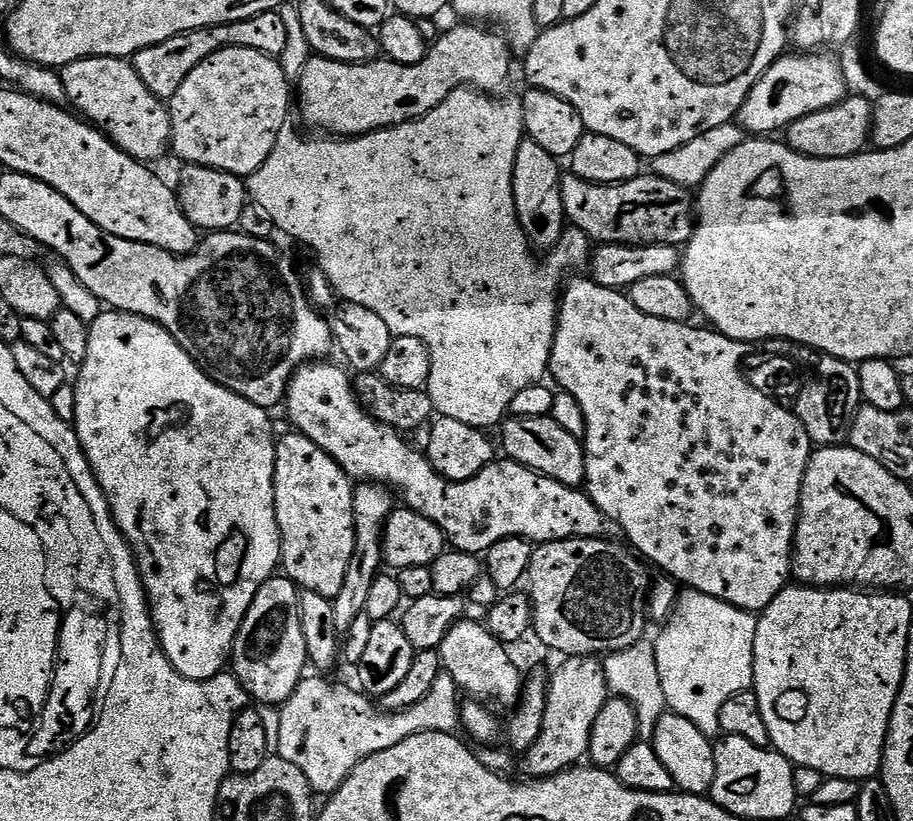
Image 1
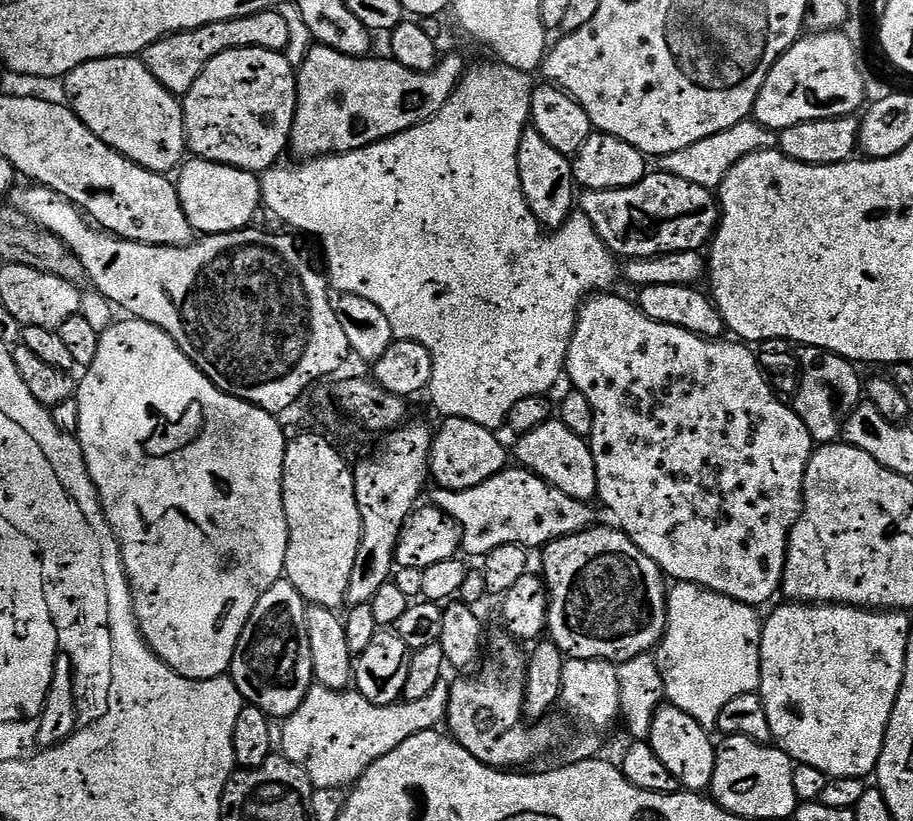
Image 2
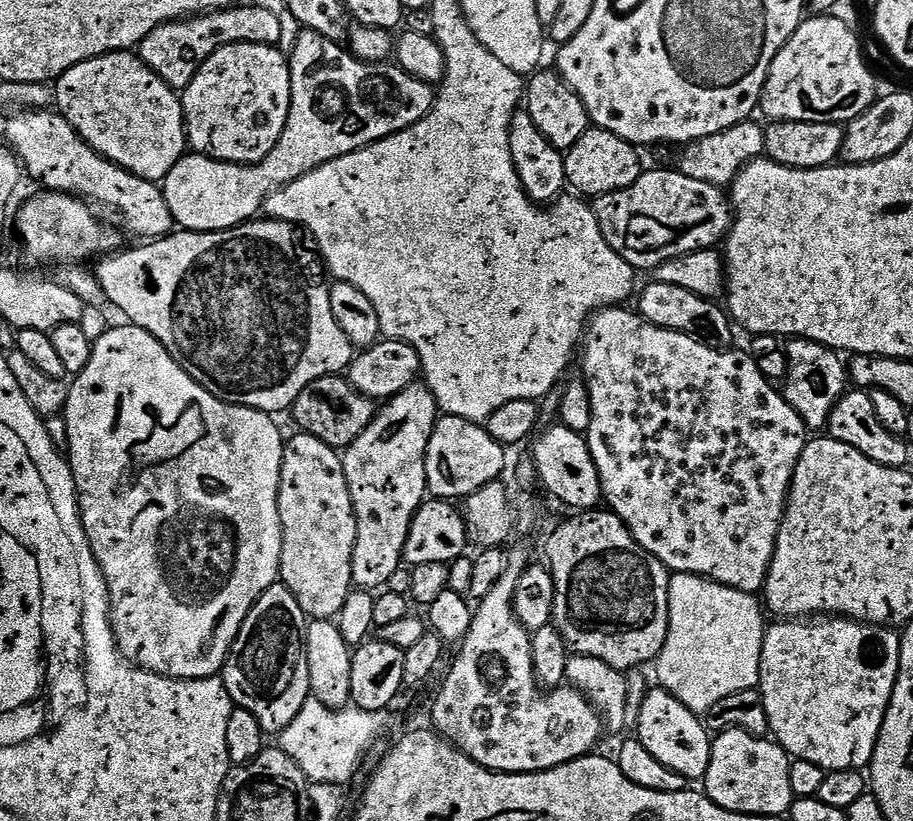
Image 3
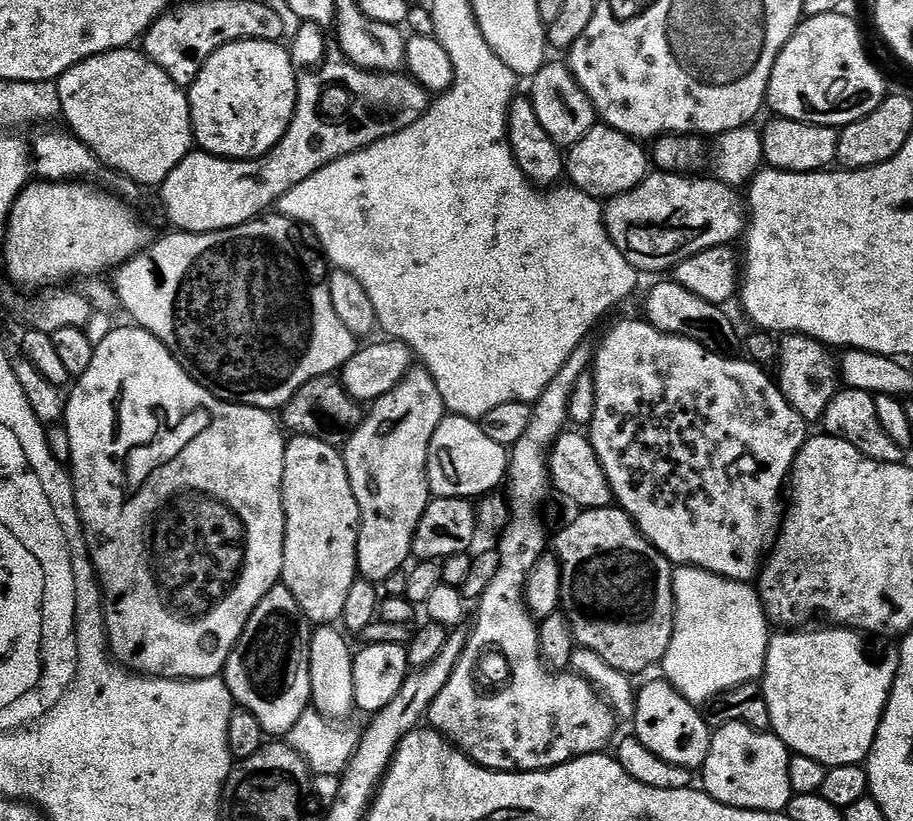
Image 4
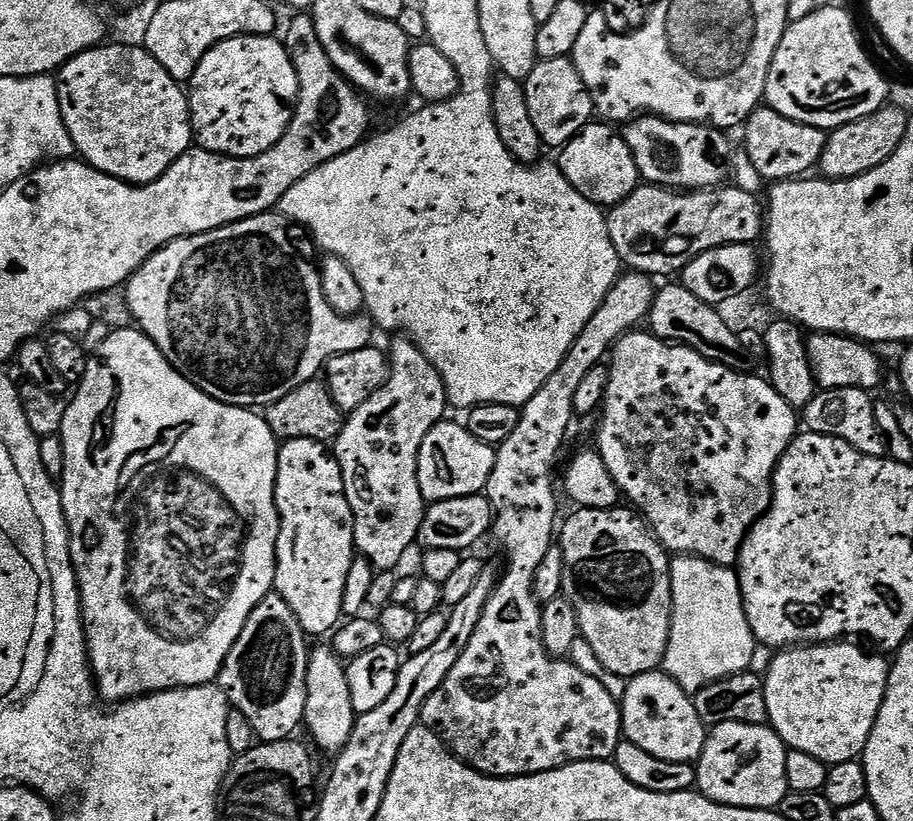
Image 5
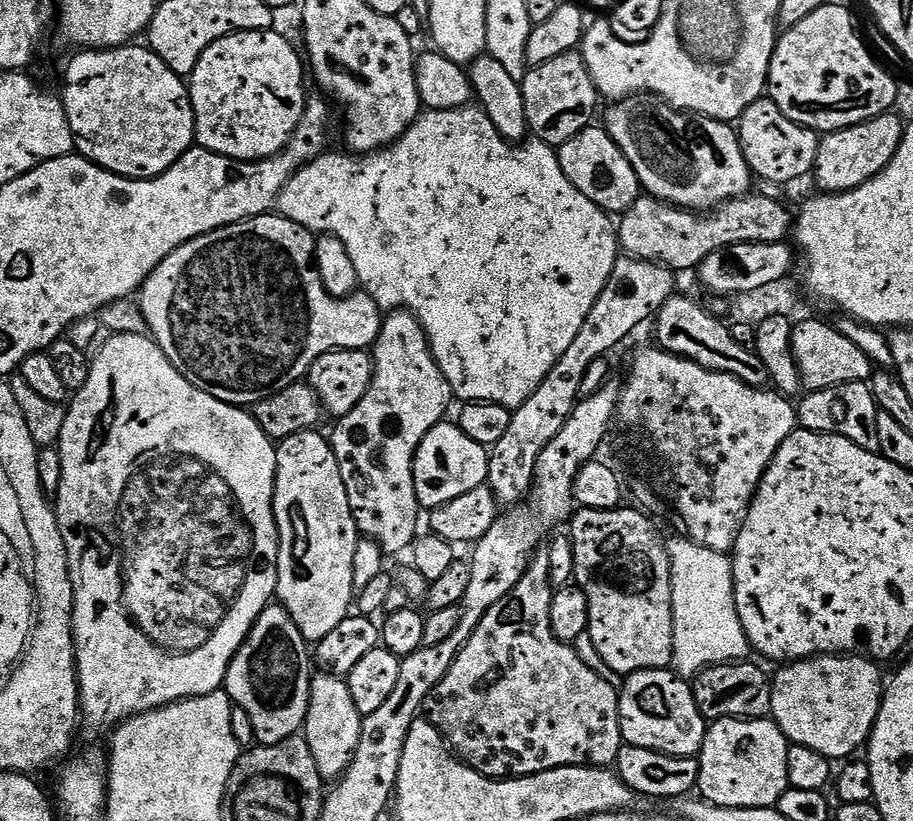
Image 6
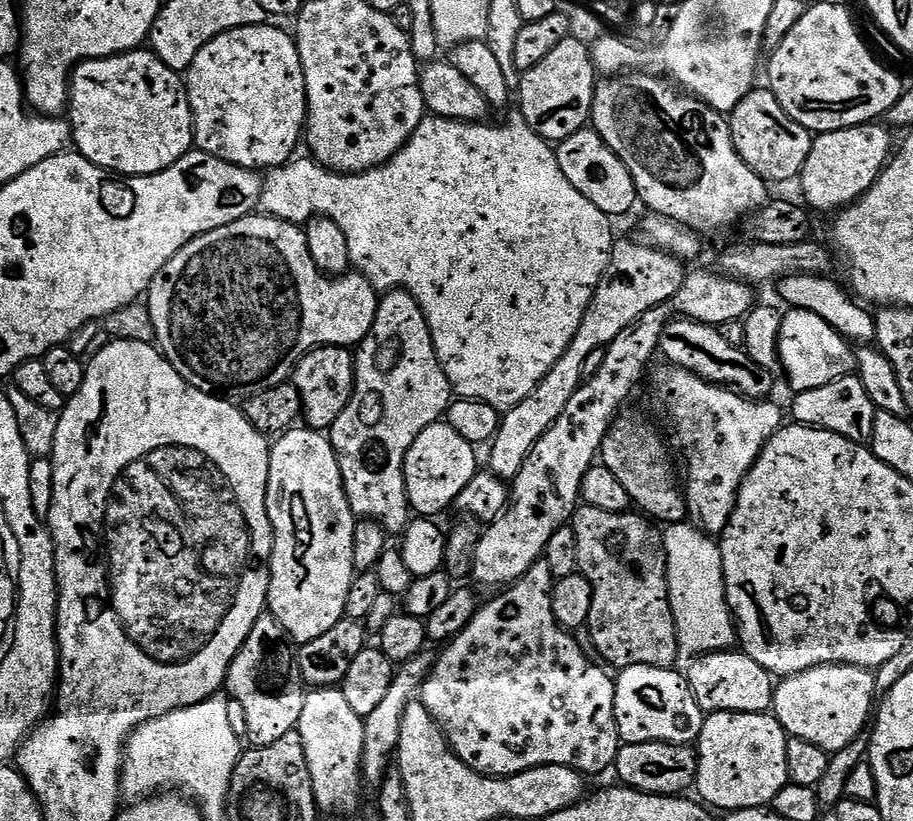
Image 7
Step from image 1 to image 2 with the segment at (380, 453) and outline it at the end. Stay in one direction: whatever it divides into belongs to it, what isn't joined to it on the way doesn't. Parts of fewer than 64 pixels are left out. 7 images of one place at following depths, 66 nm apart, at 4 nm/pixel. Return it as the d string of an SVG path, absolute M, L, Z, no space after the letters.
M519 466L505 467L504 471L486 478L486 482L461 492L442 487L435 491L431 503L459 528L461 549L477 558L507 544L519 544L525 550L540 550L551 540L583 532L594 524L585 501L562 494L562 490L550 486L535 472Z

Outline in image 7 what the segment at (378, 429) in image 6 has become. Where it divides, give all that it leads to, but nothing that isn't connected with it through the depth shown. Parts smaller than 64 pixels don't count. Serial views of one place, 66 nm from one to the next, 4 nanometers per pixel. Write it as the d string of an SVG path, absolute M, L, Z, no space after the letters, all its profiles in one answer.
M393 290L385 292L379 297L376 305L376 321L372 327L369 336L358 345L358 351L355 353L356 358L356 389L352 392L350 402L346 406L346 410L342 410L342 414L338 414L338 422L334 422L330 429L330 439L332 448L336 451L338 458L338 466L340 473L344 479L344 493L348 496L348 501L352 507L353 513L357 517L377 520L384 527L385 532L389 534L403 533L408 526L410 519L410 505L408 503L408 491L406 490L406 478L404 477L404 463L406 462L406 454L410 450L410 446L414 446L414 438L418 438L418 434L422 434L422 430L426 430L426 426L437 423L447 413L448 405L454 399L454 393L450 382L446 378L446 374L440 365L438 354L434 350L434 342L432 335L428 329L428 323L424 317L424 311L418 306L418 302L410 295L409 292L403 290Z

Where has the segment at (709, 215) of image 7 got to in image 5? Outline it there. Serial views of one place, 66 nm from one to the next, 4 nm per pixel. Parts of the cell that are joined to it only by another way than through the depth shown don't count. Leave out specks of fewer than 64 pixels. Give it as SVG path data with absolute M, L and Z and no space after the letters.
M645 114L631 121L622 135L647 183L673 190L699 190L723 185L729 179L734 148L728 145L724 137L727 135L719 128L707 124L675 124L662 116Z

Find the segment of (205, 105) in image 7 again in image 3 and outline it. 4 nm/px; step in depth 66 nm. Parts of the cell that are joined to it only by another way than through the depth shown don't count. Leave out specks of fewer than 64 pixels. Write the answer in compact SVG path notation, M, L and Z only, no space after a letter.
M231 44L215 52L194 74L190 86L182 92L188 148L193 153L231 164L256 164L274 150L292 105L289 57L280 50L271 44Z

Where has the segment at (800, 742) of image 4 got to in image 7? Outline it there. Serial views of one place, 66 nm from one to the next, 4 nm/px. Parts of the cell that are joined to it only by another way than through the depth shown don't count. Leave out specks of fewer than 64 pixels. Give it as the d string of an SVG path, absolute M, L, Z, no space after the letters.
M823 664L822 666L808 668L805 672L799 672L793 676L783 677L783 679L775 685L772 693L771 711L774 713L777 722L784 727L784 730L788 733L789 737L797 736L806 742L814 742L814 746L822 746L822 750L826 750L829 754L831 754L833 752L840 752L846 746L850 746L856 740L861 739L862 733L860 733L860 731L862 731L864 727L864 731L869 727L870 717L874 712L874 701L877 699L877 696L876 678L869 669L859 668L858 666L850 666L849 664Z

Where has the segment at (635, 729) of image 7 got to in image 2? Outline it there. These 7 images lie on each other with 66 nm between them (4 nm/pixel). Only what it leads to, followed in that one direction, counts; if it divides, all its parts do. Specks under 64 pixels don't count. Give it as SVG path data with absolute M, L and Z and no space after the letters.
M665 703L653 714L652 725L649 728L647 743L651 744L654 754L662 758L662 766L676 776L676 783L681 789L697 794L711 789L712 775L716 765L717 745L712 744L709 729L703 728L697 720L690 718L673 704Z

